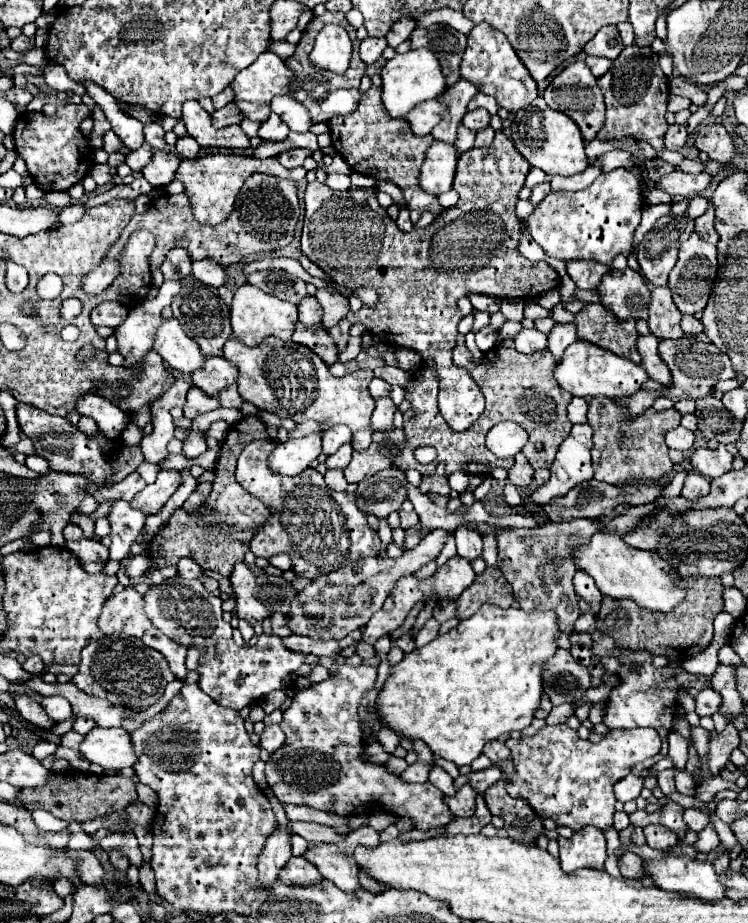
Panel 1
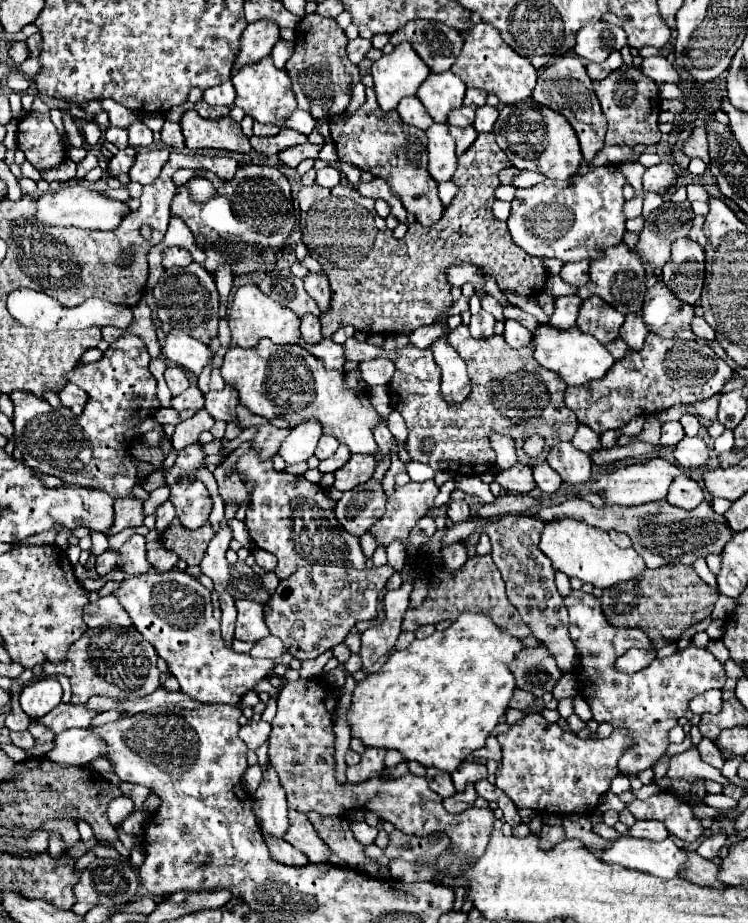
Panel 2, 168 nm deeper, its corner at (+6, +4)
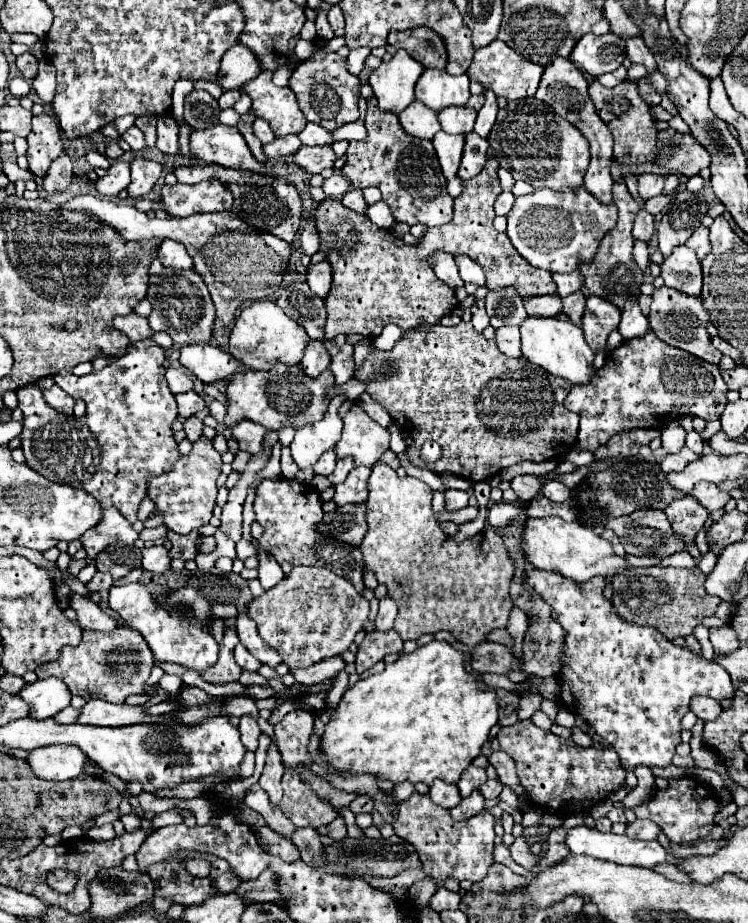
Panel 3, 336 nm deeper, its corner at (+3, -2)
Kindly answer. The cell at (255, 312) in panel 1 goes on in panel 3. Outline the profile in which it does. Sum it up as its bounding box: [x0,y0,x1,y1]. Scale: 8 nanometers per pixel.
[229,300,309,370]

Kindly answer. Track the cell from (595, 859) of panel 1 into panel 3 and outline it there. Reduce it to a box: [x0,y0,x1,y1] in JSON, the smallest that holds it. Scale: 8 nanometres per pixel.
[511,836,541,870]

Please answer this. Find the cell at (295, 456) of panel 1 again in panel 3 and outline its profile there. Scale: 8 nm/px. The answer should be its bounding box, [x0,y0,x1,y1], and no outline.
[289,394,345,468]

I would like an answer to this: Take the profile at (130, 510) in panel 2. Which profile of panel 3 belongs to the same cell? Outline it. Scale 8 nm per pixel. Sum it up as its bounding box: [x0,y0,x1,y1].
[81,508,139,560]

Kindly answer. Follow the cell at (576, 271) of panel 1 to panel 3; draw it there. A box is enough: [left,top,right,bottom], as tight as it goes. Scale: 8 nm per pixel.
[553,270,583,298]

